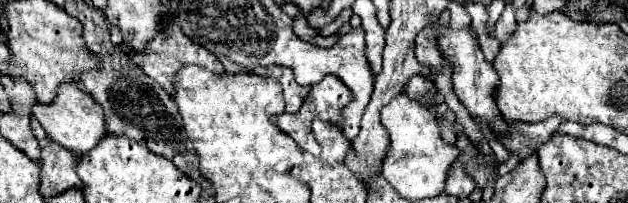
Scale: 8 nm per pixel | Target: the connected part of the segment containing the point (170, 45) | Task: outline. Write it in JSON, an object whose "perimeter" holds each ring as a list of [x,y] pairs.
{"perimeter":[[[176,21],[168,23],[168,25],[164,27],[164,33],[160,33],[152,43],[148,43],[146,53],[142,53],[142,55],[132,55],[132,61],[134,61],[138,67],[142,67],[142,71],[144,71],[148,77],[152,77],[154,81],[158,81],[160,87],[162,87],[164,91],[168,91],[168,95],[172,95],[172,91],[174,91],[174,75],[176,75],[176,71],[180,71],[180,67],[200,65],[200,67],[212,71],[214,75],[224,75],[224,73],[226,73],[224,67],[222,67],[222,63],[218,61],[218,57],[212,55],[210,51],[206,51],[204,47],[200,47],[198,43],[192,43],[188,37],[184,37],[184,33],[182,33],[182,29],[180,29],[180,25],[178,25]]]}

